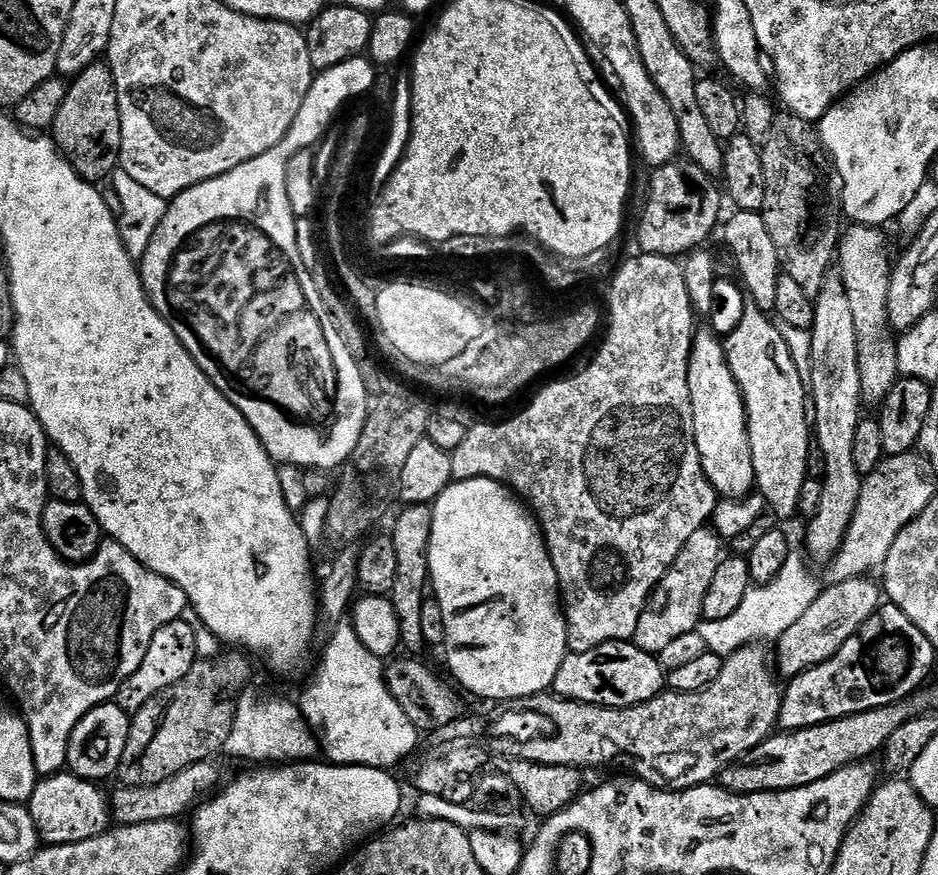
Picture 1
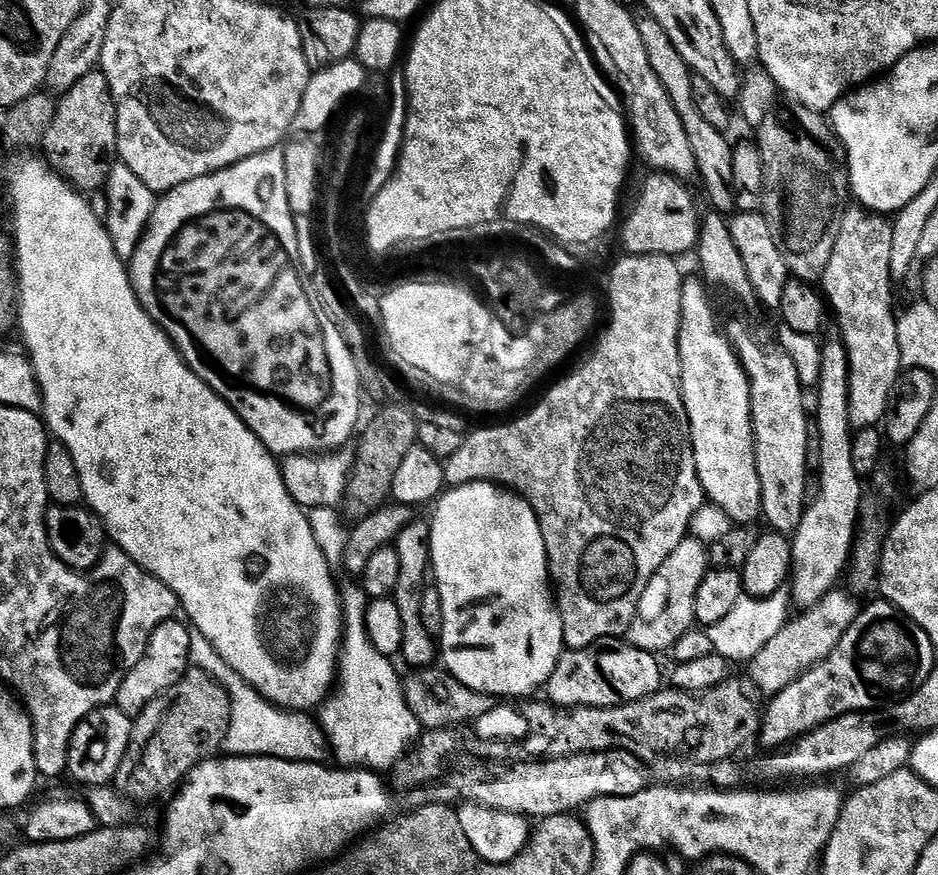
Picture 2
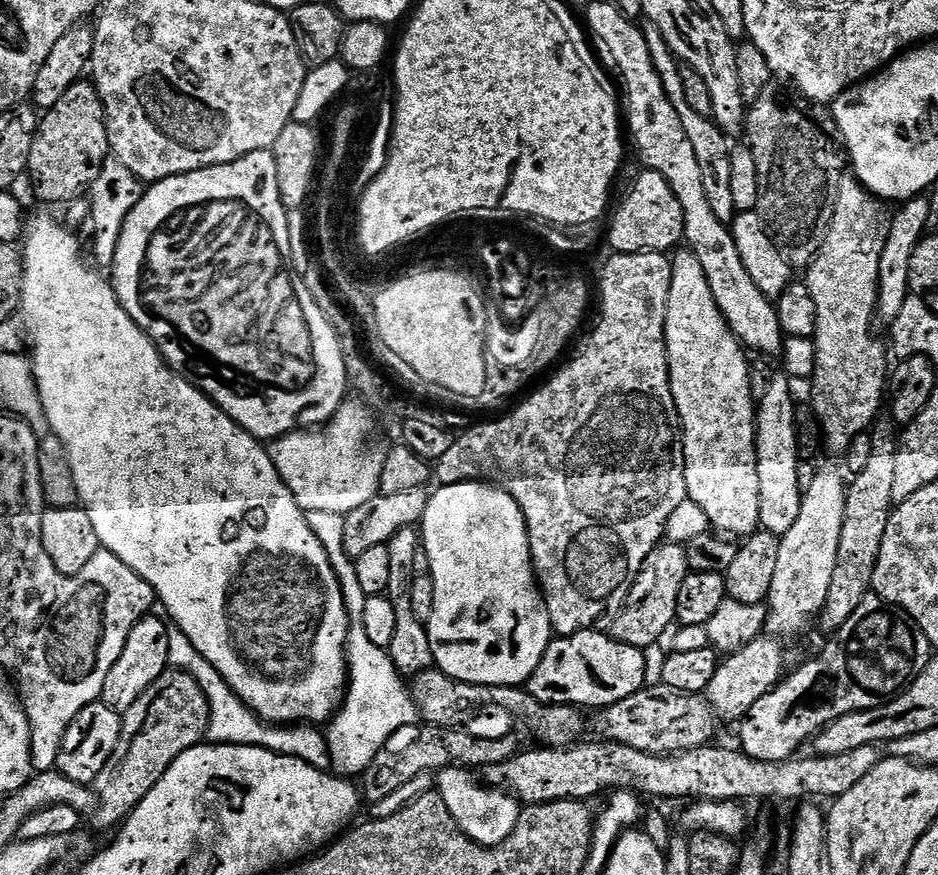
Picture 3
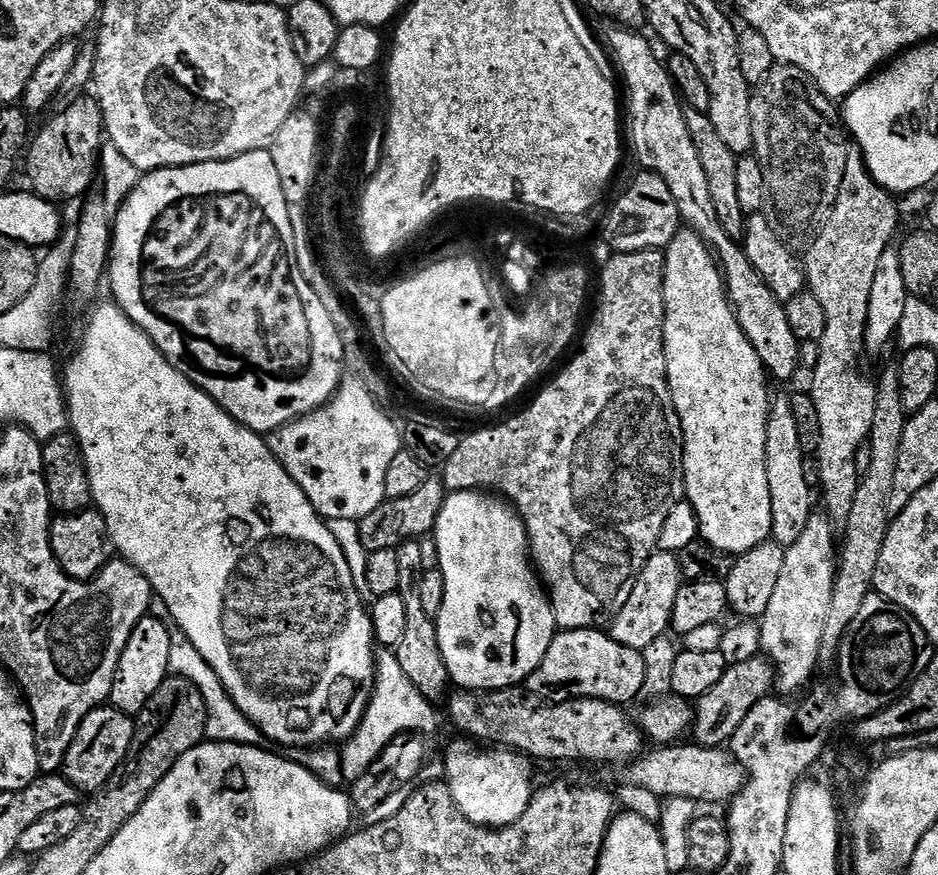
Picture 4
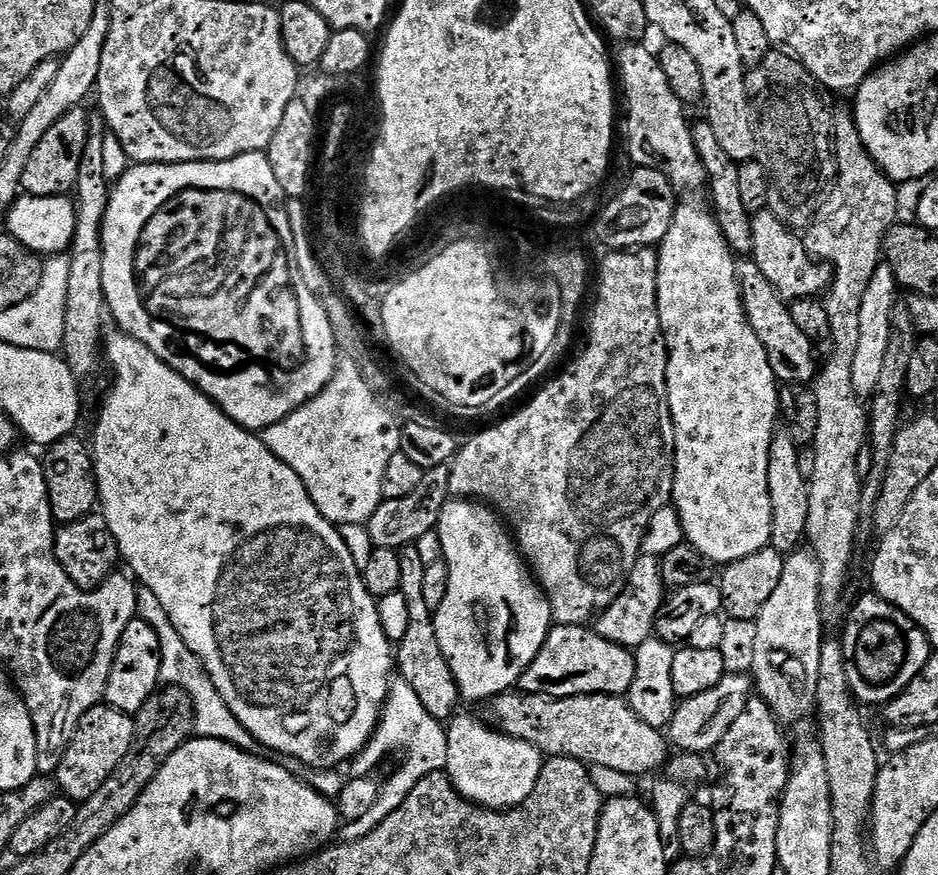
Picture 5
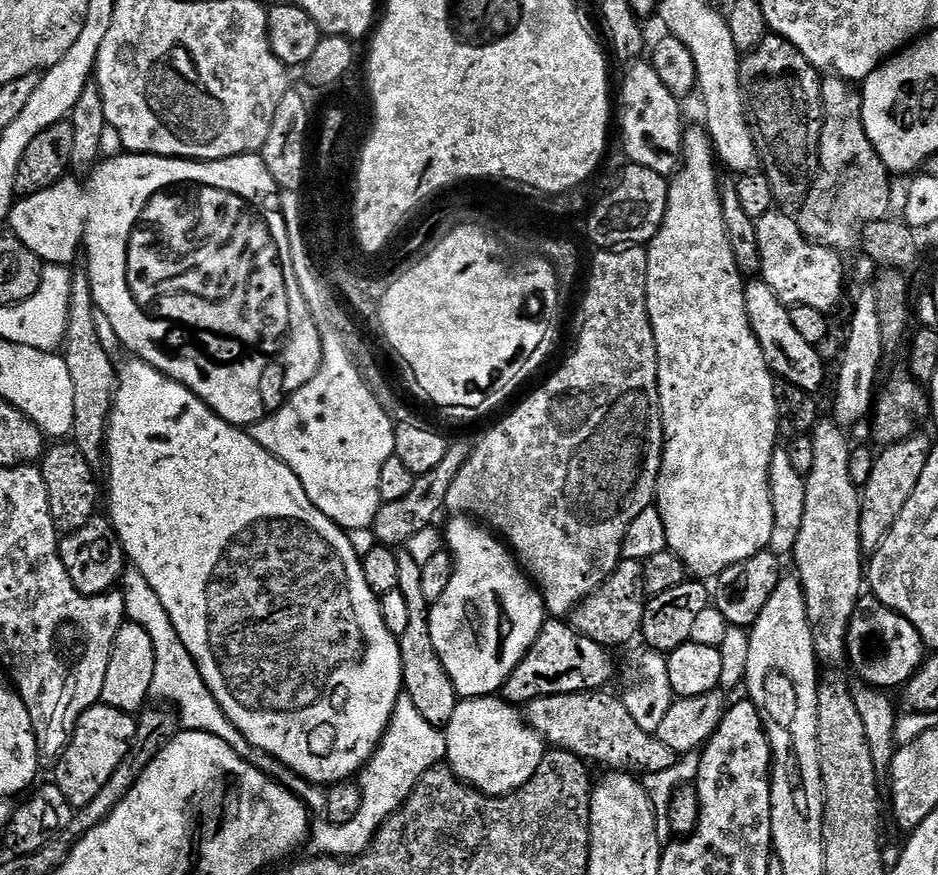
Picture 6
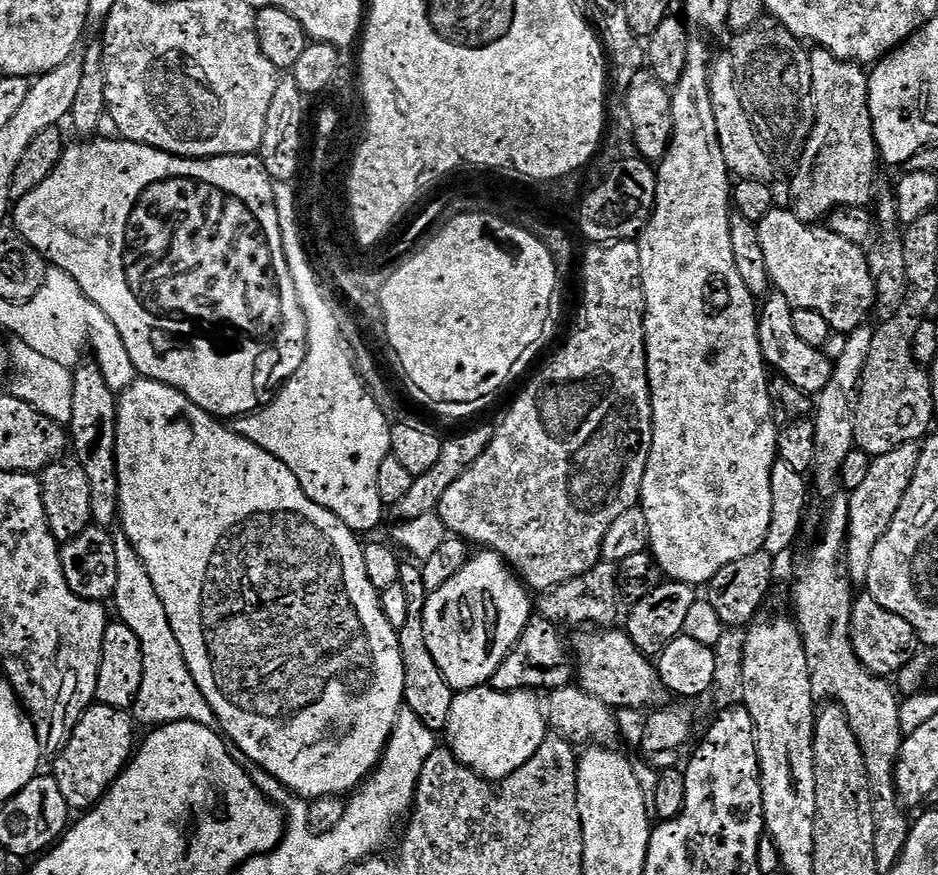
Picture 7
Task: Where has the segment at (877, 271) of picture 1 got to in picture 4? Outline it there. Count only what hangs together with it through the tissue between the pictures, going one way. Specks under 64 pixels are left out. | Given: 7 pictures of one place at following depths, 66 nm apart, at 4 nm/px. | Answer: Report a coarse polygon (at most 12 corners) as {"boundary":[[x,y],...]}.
{"boundary":[[849,147],[803,253],[826,310],[812,376],[824,508],[843,522],[873,425],[870,289],[897,197]]}

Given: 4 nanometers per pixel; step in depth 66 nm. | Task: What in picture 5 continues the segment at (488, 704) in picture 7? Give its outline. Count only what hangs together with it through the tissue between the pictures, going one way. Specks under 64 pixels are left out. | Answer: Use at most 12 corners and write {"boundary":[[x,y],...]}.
{"boundary":[[479,715],[447,725],[446,775],[482,808],[517,808],[545,757]]}

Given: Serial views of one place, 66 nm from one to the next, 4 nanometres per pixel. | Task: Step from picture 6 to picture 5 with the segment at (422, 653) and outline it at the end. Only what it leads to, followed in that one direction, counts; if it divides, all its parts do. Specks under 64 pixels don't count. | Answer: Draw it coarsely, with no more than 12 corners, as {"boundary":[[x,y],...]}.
{"boundary":[[419,547],[402,552],[410,609],[394,664],[427,712],[448,722],[462,697],[422,596]]}

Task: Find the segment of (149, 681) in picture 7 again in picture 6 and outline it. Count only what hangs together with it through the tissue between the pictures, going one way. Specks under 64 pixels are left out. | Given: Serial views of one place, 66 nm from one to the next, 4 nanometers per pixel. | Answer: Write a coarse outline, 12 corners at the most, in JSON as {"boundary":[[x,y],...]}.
{"boundary":[[129,567],[124,614],[154,644],[150,697],[189,732],[214,734],[256,768],[252,748],[222,714],[154,586]]}

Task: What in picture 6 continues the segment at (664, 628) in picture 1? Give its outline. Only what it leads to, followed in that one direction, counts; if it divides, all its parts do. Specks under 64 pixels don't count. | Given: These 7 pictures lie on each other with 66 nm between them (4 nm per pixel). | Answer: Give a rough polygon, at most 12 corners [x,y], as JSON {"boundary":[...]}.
{"boundary":[[624,560],[568,622],[616,650],[640,636],[645,569]]}

